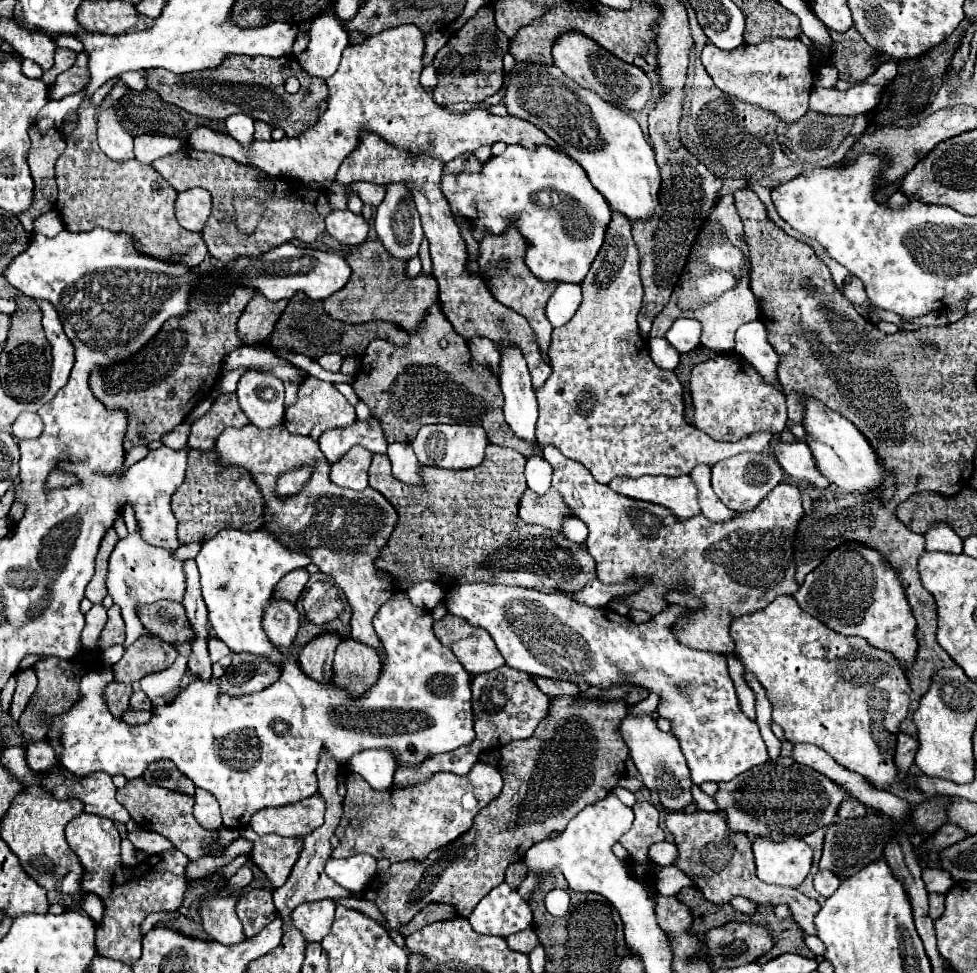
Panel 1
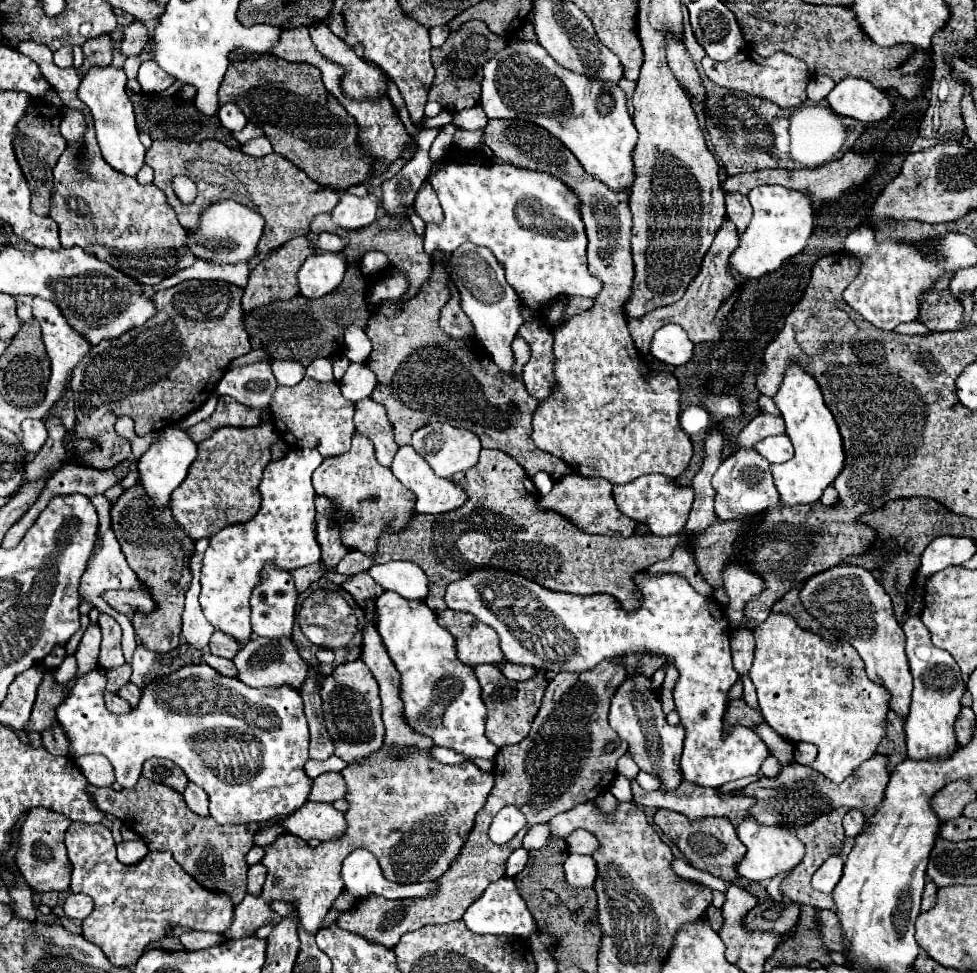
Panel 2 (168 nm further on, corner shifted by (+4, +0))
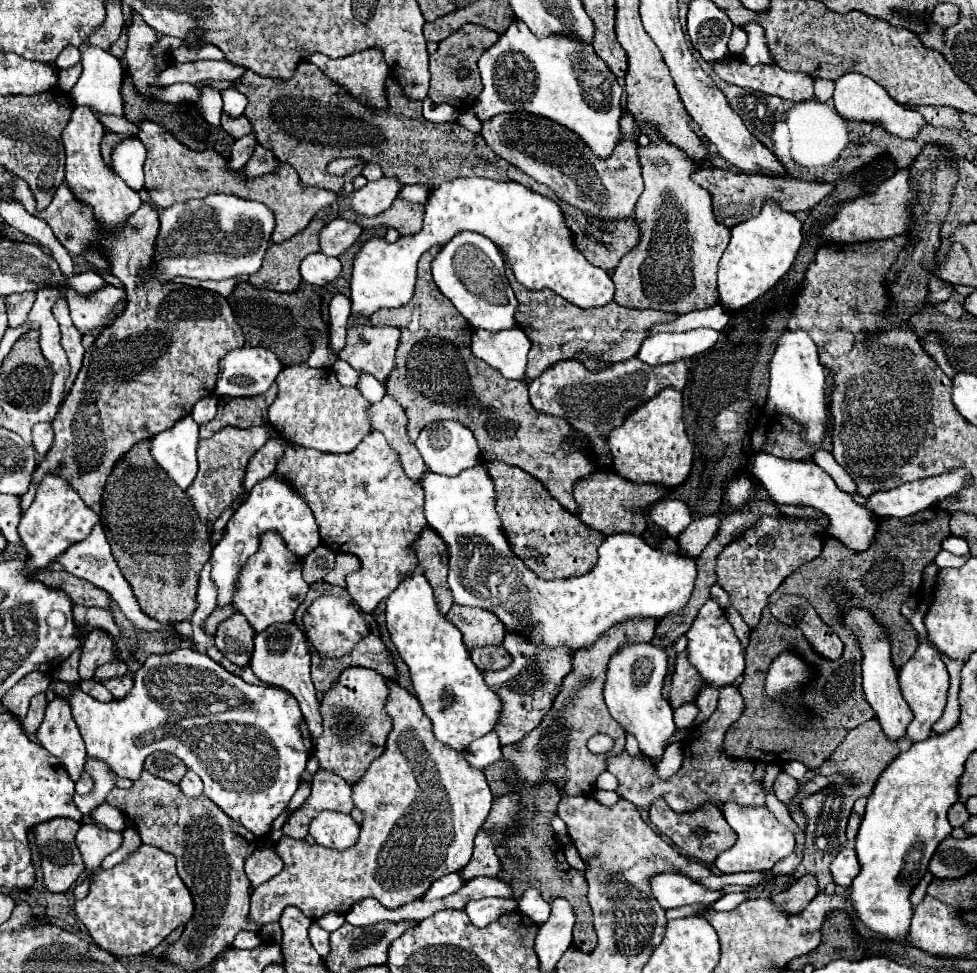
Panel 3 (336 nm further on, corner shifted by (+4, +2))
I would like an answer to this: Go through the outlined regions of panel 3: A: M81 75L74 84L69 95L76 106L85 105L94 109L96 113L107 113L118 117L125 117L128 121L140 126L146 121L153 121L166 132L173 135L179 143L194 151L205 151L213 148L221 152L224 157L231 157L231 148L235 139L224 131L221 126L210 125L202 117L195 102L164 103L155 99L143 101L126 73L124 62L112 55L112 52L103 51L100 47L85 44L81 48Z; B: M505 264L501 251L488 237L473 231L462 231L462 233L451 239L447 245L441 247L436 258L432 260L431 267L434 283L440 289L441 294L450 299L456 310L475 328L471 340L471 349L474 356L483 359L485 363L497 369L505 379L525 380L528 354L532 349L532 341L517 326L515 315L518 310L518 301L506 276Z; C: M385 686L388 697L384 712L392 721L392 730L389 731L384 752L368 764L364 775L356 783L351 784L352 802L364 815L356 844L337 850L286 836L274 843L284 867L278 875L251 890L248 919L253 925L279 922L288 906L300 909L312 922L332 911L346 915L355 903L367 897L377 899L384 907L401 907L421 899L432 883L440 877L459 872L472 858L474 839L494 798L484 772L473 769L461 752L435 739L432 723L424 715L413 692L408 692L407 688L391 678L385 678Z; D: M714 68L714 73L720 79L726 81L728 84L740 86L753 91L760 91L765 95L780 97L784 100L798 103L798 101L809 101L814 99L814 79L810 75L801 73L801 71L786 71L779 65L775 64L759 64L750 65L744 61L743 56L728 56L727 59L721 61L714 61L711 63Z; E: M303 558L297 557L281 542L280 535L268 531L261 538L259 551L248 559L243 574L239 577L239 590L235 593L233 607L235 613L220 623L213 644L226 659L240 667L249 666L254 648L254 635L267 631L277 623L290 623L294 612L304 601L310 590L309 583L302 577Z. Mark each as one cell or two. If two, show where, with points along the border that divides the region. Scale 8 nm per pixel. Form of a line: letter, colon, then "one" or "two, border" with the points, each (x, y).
A: two, border (126, 73), (122, 82), (125, 116)
B: two, border (516, 326), (513, 325), (496, 332), (479, 328), (475, 330)
C: one
D: one
E: two, border (235, 611), (237, 610), (247, 620), (255, 633)

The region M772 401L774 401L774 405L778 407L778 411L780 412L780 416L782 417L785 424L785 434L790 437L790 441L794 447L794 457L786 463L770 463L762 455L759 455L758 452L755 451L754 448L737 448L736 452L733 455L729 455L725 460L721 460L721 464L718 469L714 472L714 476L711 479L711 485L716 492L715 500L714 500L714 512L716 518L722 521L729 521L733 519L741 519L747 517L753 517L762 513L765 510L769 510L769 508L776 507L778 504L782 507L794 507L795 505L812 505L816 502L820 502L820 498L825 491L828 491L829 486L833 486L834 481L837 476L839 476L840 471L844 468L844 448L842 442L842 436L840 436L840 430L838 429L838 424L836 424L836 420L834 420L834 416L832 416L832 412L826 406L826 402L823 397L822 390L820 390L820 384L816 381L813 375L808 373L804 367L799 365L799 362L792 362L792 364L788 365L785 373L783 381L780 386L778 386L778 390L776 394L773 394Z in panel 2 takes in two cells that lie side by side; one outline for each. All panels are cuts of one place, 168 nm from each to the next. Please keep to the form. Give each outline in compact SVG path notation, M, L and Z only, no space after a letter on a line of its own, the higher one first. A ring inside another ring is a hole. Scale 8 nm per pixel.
M799 362L788 365L783 381L772 401L778 407L785 424L785 434L790 437L794 447L794 457L786 463L772 463L769 467L779 496L779 505L812 505L829 486L833 486L840 471L844 468L844 448L838 424L826 406L820 384Z
M737 448L729 455L714 472L711 485L716 492L714 512L716 518L722 521L753 517L779 504L779 496L770 474L771 463L754 448Z

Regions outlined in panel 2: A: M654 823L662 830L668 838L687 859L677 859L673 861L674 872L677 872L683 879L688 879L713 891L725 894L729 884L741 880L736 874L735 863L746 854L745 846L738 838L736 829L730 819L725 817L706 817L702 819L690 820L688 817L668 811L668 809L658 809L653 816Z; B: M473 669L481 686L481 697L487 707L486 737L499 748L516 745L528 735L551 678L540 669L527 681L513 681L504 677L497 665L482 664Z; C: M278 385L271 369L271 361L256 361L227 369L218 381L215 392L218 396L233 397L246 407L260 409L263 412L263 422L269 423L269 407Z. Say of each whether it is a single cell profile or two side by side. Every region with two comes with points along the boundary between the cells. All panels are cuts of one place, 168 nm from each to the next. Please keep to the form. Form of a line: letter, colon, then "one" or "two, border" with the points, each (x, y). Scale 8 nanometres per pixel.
A: two, border (687, 860), (695, 868), (706, 870), (723, 879), (728, 884)
B: one
C: one

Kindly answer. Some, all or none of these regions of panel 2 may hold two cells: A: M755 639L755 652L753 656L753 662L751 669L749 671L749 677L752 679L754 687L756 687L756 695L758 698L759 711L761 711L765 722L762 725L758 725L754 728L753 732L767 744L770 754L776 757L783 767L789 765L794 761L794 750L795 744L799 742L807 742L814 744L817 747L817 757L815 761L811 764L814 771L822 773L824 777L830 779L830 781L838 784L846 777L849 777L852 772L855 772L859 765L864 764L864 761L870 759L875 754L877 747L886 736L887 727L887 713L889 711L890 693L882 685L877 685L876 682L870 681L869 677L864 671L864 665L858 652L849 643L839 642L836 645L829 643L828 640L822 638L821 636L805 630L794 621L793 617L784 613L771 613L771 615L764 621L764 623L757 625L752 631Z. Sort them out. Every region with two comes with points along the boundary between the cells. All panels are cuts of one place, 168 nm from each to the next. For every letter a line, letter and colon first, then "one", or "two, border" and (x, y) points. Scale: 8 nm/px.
A: two, border (765, 722), (780, 734), (794, 744)

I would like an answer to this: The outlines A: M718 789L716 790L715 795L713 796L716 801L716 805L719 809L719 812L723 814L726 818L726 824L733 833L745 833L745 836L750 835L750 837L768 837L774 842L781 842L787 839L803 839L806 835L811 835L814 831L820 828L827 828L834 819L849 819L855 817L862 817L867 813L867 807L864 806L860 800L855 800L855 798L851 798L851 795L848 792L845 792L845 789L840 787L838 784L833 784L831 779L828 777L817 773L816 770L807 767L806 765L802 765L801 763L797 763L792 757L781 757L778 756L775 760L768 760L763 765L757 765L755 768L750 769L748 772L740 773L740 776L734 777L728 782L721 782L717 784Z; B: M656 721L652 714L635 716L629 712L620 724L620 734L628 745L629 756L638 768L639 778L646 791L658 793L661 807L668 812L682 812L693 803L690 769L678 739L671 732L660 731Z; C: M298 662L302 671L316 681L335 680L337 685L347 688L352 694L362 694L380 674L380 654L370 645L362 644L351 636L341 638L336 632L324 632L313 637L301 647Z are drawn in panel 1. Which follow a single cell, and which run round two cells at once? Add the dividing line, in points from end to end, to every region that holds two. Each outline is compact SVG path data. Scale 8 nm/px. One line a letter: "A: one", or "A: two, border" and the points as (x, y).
A: two, border (851, 798), (847, 798), (837, 807), (835, 812), (836, 818)
B: one
C: two, border (341, 638), (332, 658), (333, 679)

